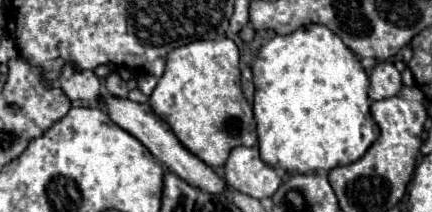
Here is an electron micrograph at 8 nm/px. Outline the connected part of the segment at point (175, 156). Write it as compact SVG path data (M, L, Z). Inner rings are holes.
M105 97L105 105L103 105L109 113L109 117L125 131L129 131L133 137L137 137L149 151L151 155L161 161L165 165L167 171L175 173L177 177L181 177L185 183L201 189L201 191L207 191L207 193L227 193L227 183L209 167L205 165L199 157L195 157L189 149L185 149L181 145L181 141L173 135L173 131L169 129L169 125L157 117L153 113L153 109L147 105L147 103L133 103L129 99L119 99L119 97Z

